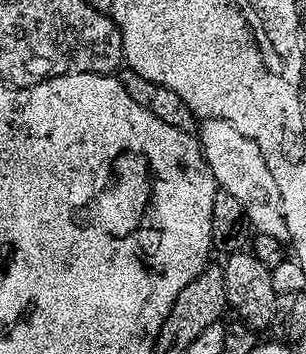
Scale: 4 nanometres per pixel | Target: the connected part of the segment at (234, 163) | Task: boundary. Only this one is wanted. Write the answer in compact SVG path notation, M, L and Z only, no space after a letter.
M201 119L199 138L203 157L215 177L218 188L231 193L231 197L239 200L239 205L243 205L245 210L245 217L250 228L258 235L275 237L275 241L288 244L289 230L287 229L287 217L283 217L283 197L279 197L279 185L275 185L275 177L271 177L271 169L267 169L267 161L263 161L263 153L259 153L259 145L255 145L255 141L243 137L243 133L239 133L239 129L235 129L235 125L222 119Z

